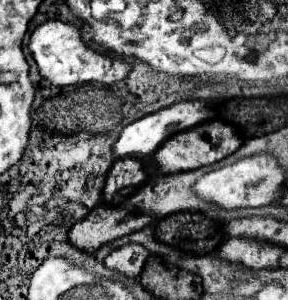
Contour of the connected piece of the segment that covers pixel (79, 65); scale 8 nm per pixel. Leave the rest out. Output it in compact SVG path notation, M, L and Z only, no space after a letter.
M49 21L49 23L39 25L29 37L29 51L39 67L41 77L59 87L79 85L79 83L89 83L89 81L115 83L115 81L125 79L129 73L129 65L125 61L97 55L81 41L77 27L61 23L61 21Z

